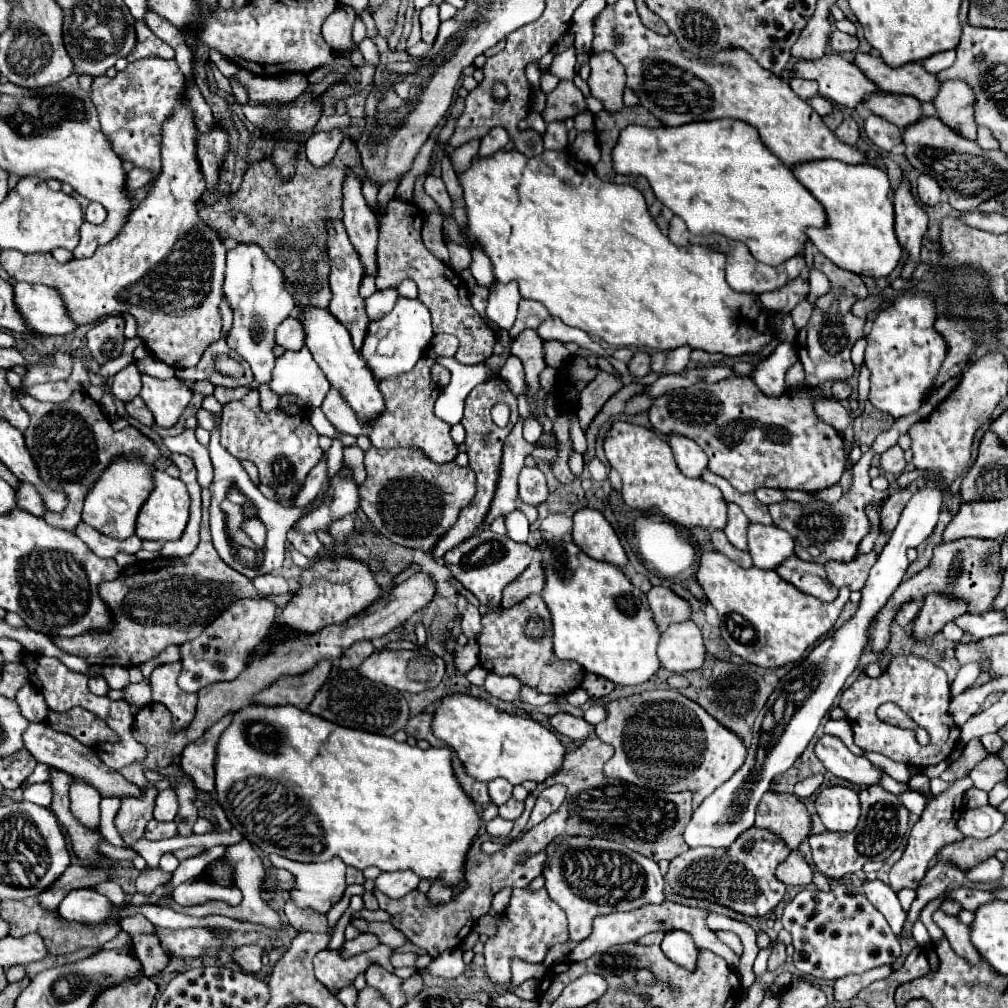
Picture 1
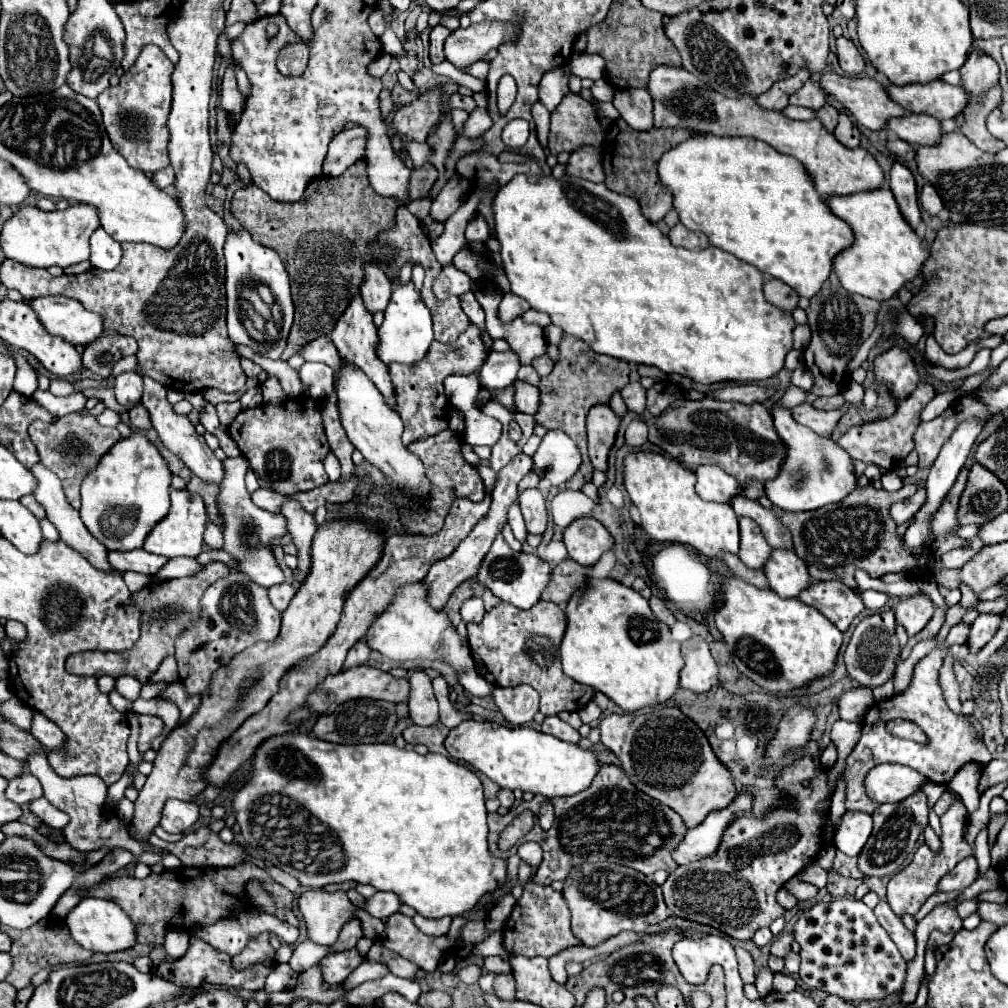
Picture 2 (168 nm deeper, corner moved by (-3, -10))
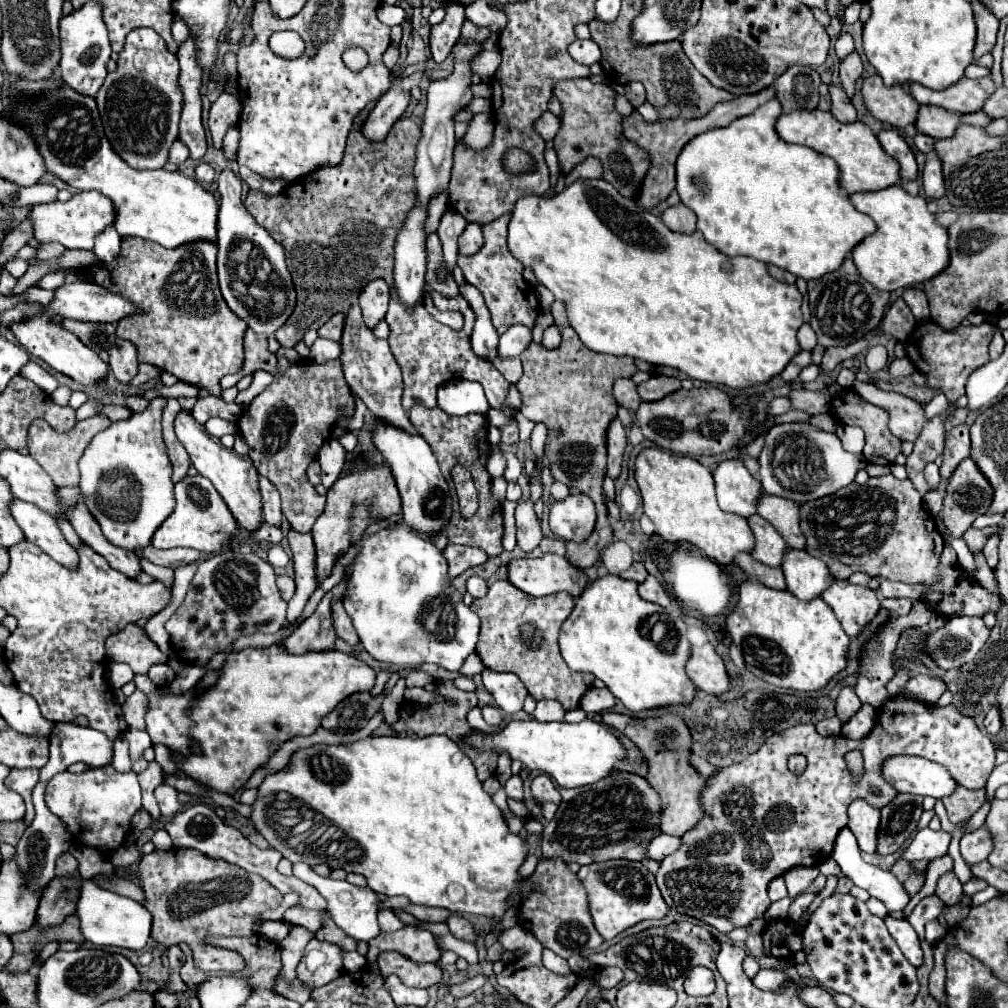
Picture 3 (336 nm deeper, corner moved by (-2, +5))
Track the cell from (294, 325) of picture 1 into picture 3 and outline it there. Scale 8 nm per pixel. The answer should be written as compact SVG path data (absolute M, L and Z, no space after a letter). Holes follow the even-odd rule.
M333 315L333 317L319 329L319 337L339 341L339 339L341 339L341 333L343 333L343 325L345 325L345 315Z

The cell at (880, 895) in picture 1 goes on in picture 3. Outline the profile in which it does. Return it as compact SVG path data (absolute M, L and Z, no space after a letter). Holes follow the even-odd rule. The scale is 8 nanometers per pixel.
M887 917L885 925L887 925L891 937L897 941L899 949L903 951L903 955L909 959L909 963L913 967L921 967L923 965L923 951L921 951L915 929L905 919L893 919L893 917Z

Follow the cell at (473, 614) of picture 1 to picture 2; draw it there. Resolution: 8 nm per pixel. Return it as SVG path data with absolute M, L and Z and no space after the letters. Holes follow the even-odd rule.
M468 598L464 604L462 604L462 608L460 608L460 614L462 614L462 620L466 622L466 624L470 624L470 622L480 622L482 618L484 618L484 604L482 604L482 600L480 598Z

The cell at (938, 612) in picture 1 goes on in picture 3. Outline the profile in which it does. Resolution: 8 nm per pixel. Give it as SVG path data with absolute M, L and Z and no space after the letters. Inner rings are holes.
M969 527L969 529L963 533L963 539L965 539L965 543L967 543L967 547L969 547L971 551L981 551L983 545L985 545L985 541L987 541L993 533L997 533L999 529L1001 529L1001 527L985 527L985 529Z

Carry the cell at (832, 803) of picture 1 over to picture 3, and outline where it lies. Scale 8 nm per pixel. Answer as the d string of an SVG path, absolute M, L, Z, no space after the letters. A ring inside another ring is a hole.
M857 799L849 805L849 829L859 841L861 851L875 853L877 849L877 831L879 831L881 813L869 803Z

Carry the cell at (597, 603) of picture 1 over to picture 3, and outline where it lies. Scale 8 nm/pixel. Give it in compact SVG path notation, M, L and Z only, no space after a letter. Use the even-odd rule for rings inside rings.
M605 575L591 583L583 595L575 599L575 609L563 623L559 635L561 655L571 671L593 673L601 679L633 713L669 705L689 705L695 699L695 685L685 673L691 645L685 635L679 635L675 651L663 653L649 639L649 621L653 615L657 617L661 613L661 605L647 603L639 597L635 581Z

